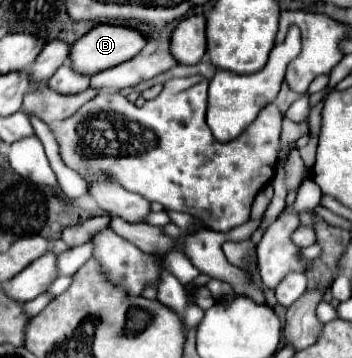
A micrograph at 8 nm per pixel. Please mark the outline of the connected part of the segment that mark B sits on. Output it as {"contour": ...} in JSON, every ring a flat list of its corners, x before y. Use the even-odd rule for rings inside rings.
{"contour":[[94,25,84,37,80,37,80,41,76,41,72,45,70,59,72,59,72,67,78,73,94,75,98,71,116,67,116,65,132,59,144,47,146,47,146,37,140,31,132,29,132,27,122,27,122,25]]}

